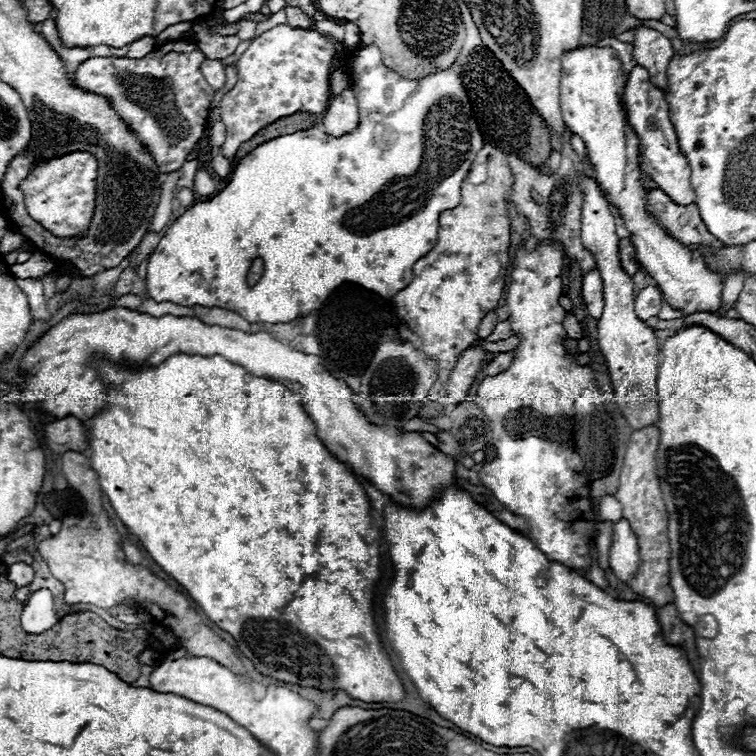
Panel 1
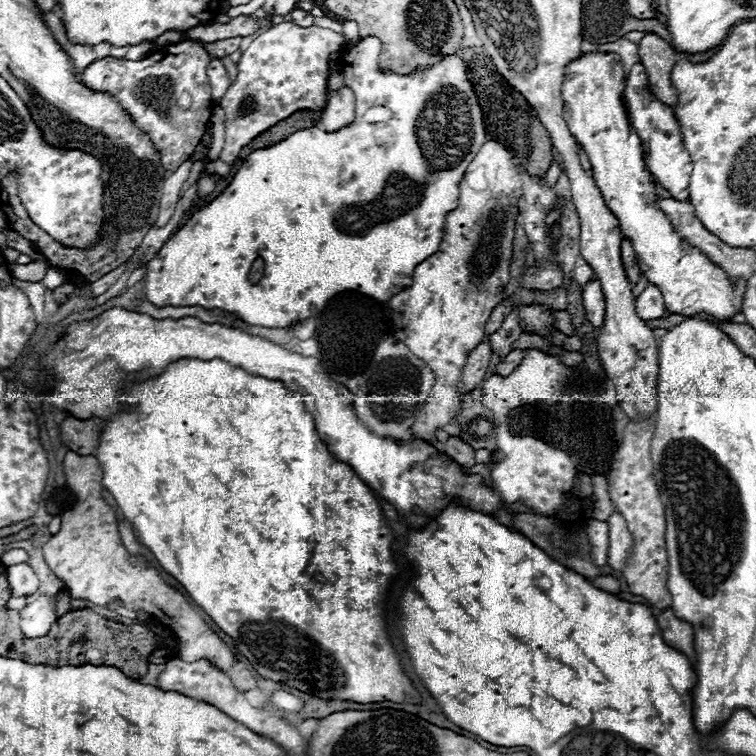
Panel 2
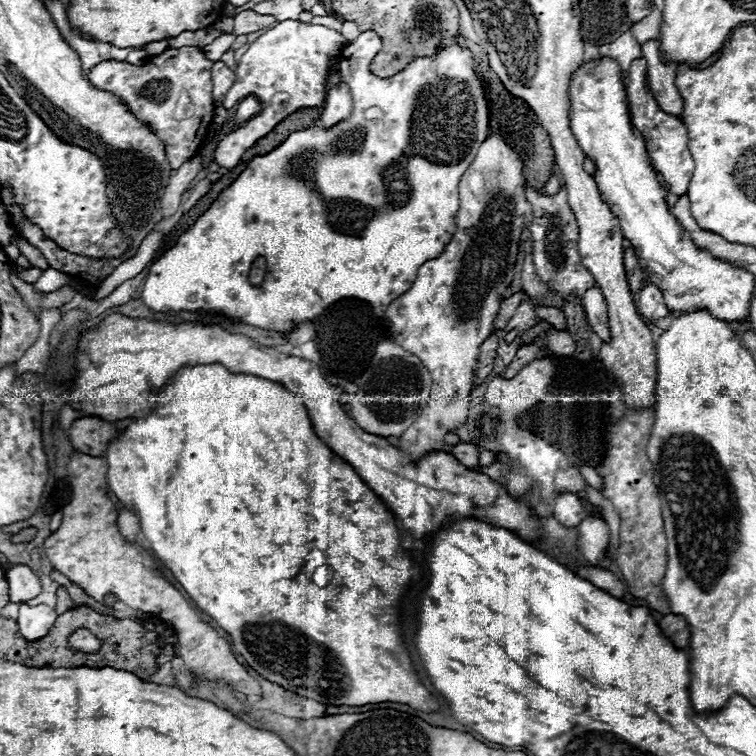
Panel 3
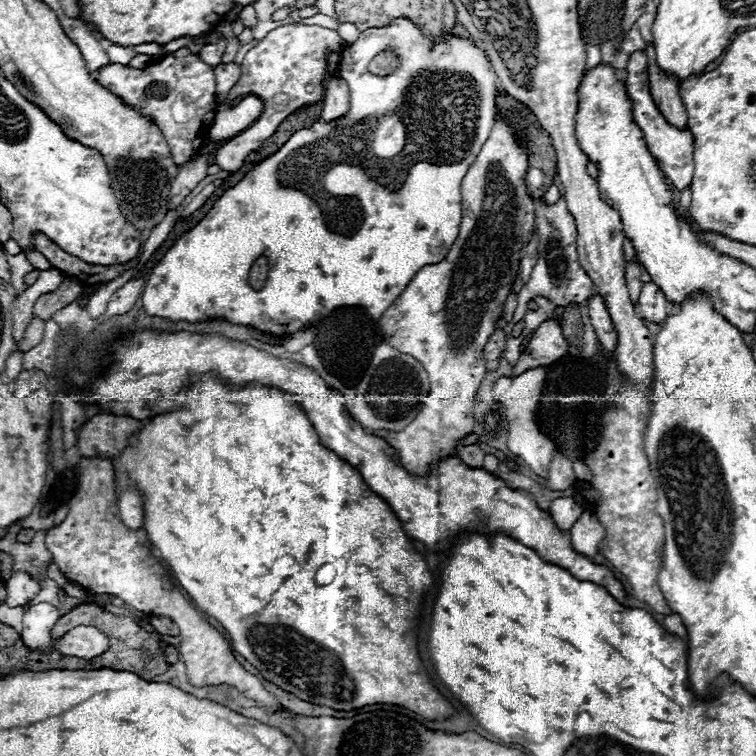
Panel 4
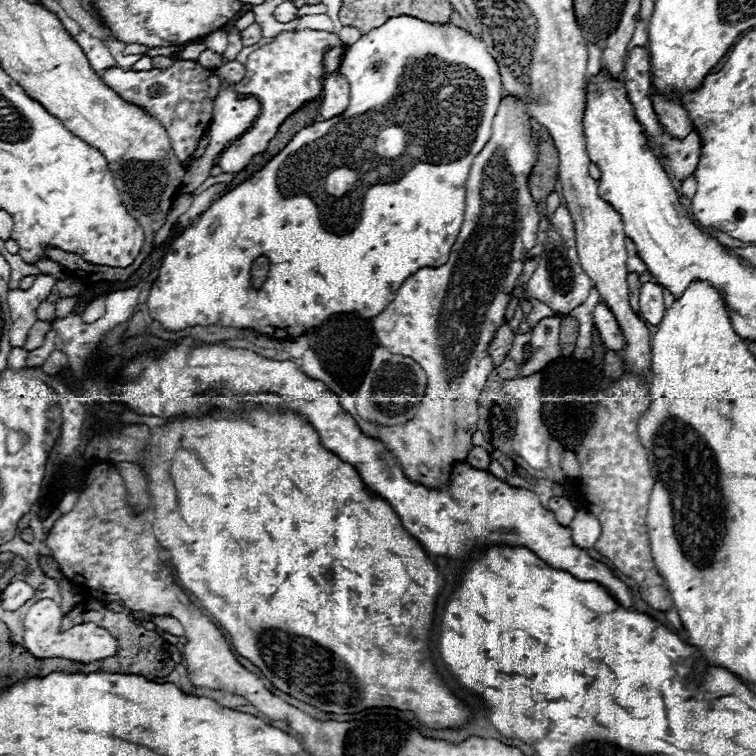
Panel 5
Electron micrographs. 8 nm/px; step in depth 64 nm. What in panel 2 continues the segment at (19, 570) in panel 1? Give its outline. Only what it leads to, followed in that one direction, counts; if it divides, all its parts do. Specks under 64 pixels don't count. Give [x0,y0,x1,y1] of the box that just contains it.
[8,566,38,596]

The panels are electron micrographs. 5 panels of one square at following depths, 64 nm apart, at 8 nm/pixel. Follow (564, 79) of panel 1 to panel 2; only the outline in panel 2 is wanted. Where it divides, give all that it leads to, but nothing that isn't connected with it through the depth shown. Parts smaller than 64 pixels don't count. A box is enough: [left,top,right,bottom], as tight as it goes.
[562,52,746,318]

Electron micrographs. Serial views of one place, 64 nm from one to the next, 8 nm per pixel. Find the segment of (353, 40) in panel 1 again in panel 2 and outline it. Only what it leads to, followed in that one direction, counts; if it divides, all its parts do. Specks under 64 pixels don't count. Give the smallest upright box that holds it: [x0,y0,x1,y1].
[344,20,360,44]

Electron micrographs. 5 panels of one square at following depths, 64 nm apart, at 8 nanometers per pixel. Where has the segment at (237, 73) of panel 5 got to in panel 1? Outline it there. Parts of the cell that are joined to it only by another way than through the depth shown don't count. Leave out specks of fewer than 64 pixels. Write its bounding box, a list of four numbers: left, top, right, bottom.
[200,60,226,92]

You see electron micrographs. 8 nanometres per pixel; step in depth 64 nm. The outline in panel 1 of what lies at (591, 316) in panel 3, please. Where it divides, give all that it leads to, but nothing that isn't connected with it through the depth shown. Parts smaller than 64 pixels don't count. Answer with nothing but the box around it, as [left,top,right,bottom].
[582,268,604,318]

